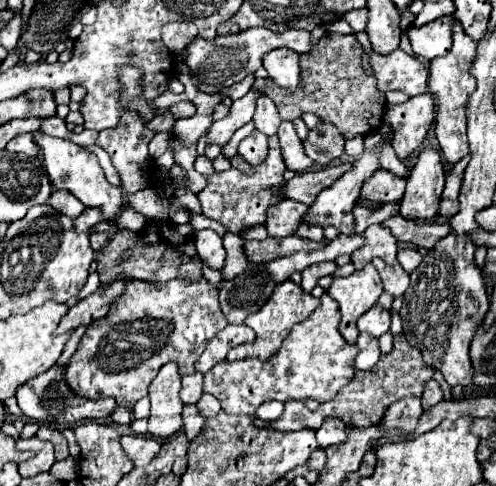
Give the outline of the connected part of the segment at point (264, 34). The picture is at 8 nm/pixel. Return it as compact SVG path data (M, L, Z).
M249 29L247 33L217 37L215 41L193 39L185 51L187 51L187 65L191 67L195 85L205 93L213 93L223 87L231 87L233 83L239 83L247 75L255 73L263 65L263 55L279 47L287 47L297 53L309 53L311 49L315 49L315 43L311 41L311 33L303 29L283 31L283 33L275 33L269 29Z

